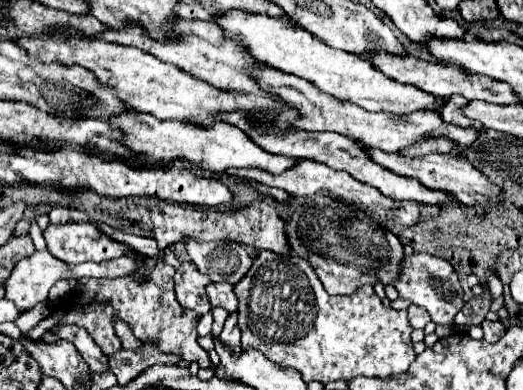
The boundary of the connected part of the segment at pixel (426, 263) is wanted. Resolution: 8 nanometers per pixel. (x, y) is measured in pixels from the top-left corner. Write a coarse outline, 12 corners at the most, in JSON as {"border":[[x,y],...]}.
{"border":[[406,255],[394,287],[424,307],[436,325],[452,325],[464,305],[446,259]]}

